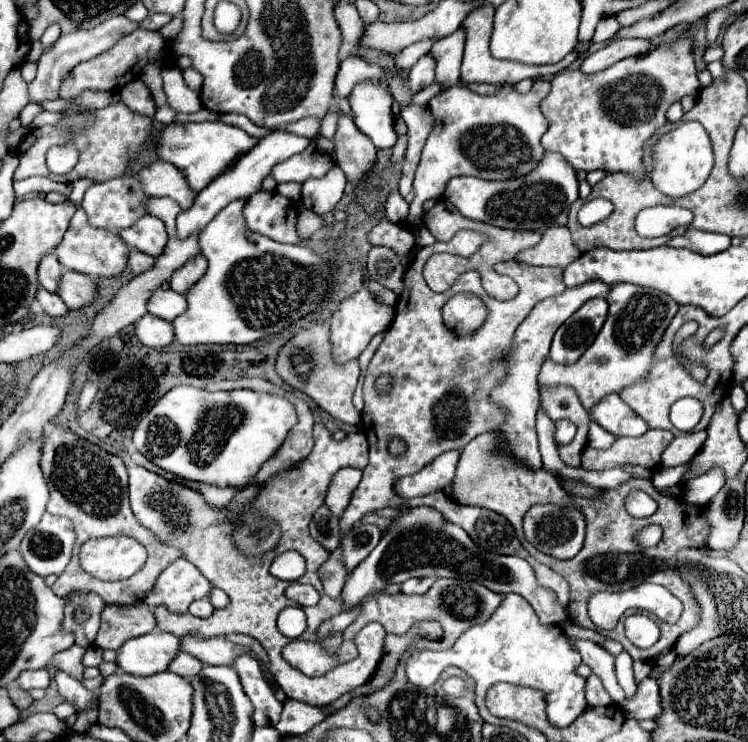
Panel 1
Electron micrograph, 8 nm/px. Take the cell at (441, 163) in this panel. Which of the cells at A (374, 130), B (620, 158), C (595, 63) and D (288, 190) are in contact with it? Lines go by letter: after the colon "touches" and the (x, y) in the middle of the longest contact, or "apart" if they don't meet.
A: apart
B: touches (544, 115)
C: apart
D: apart

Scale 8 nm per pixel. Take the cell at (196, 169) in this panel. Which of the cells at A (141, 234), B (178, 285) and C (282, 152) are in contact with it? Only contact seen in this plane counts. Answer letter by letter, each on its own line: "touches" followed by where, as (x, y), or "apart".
A: apart
B: apart
C: touches (229, 168)

